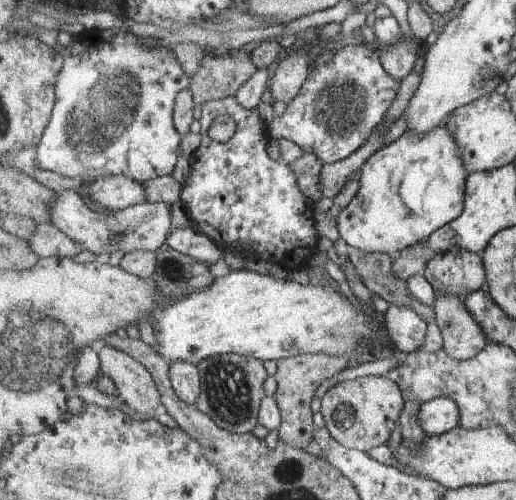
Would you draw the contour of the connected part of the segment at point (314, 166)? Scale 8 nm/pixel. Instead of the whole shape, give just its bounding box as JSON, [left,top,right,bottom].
[289,153,325,202]

